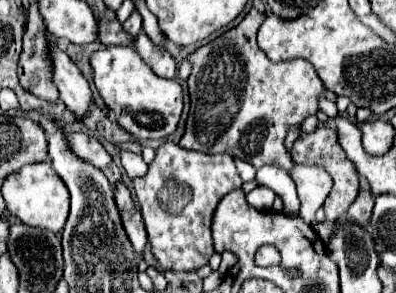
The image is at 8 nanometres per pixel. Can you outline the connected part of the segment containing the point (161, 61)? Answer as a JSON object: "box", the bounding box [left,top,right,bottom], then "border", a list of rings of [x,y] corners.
{"box":[134,31,176,79],"border":[[[144,31],[138,37],[134,37],[134,49],[156,75],[160,75],[164,79],[172,79],[176,75],[176,63],[172,59],[172,55],[168,51],[156,49]]]}

